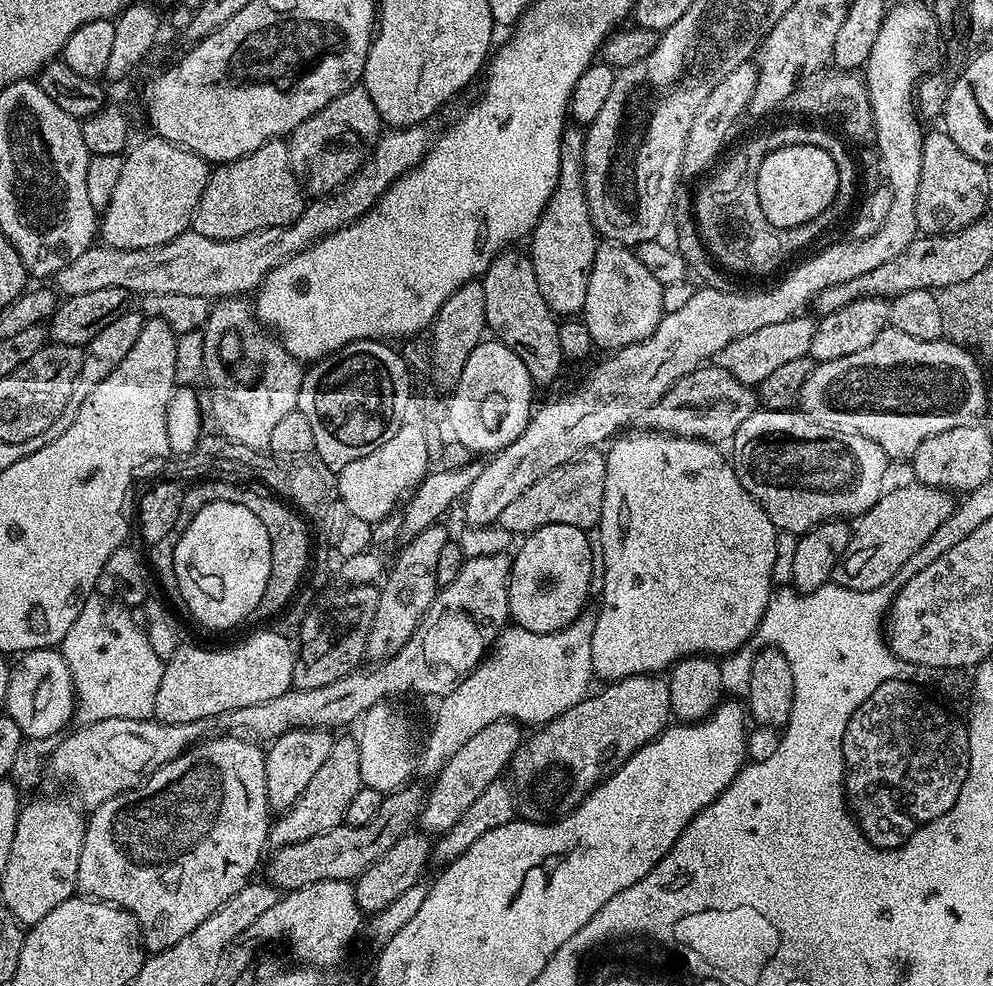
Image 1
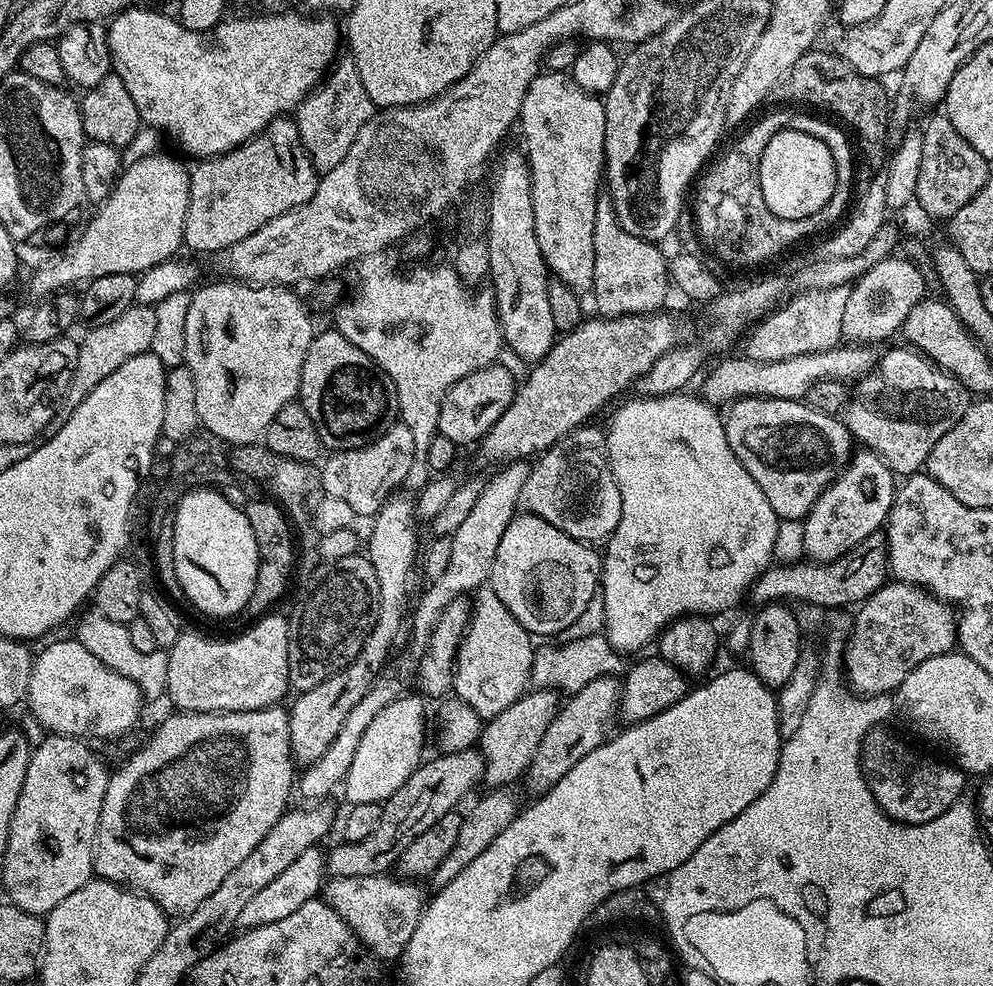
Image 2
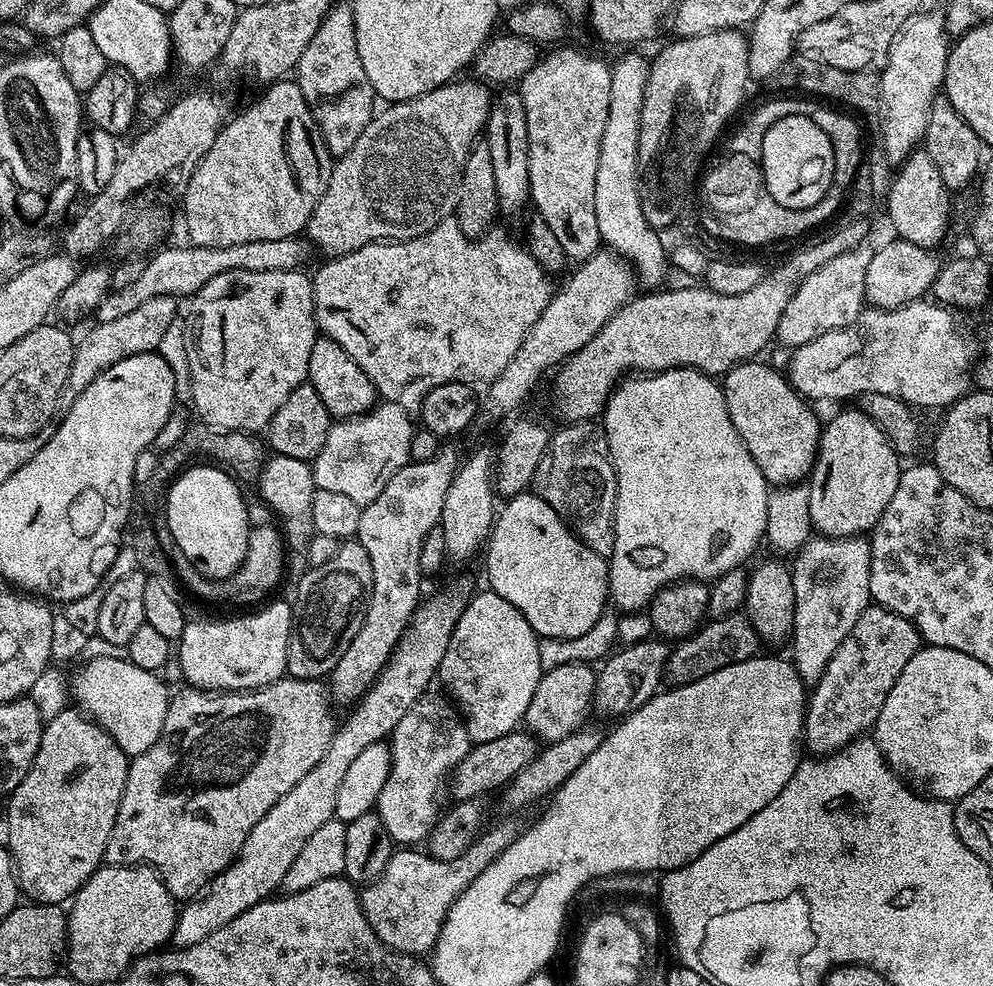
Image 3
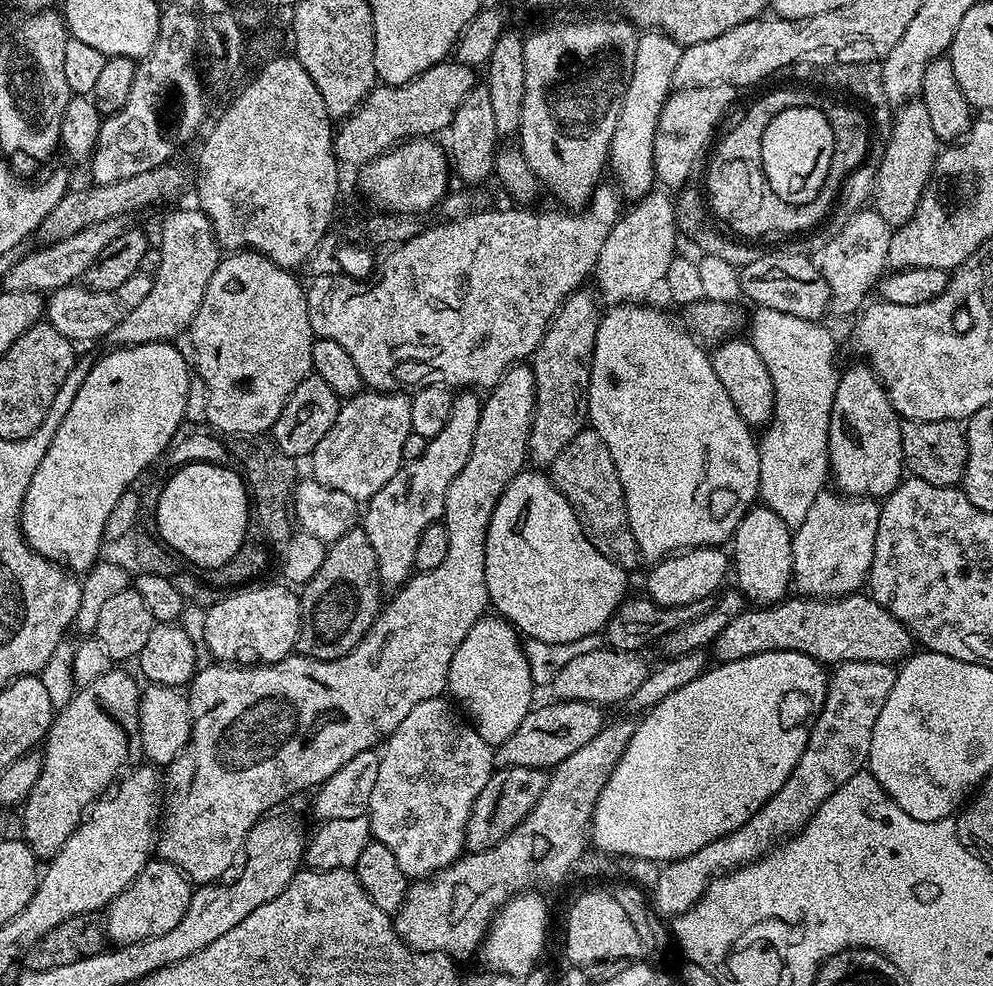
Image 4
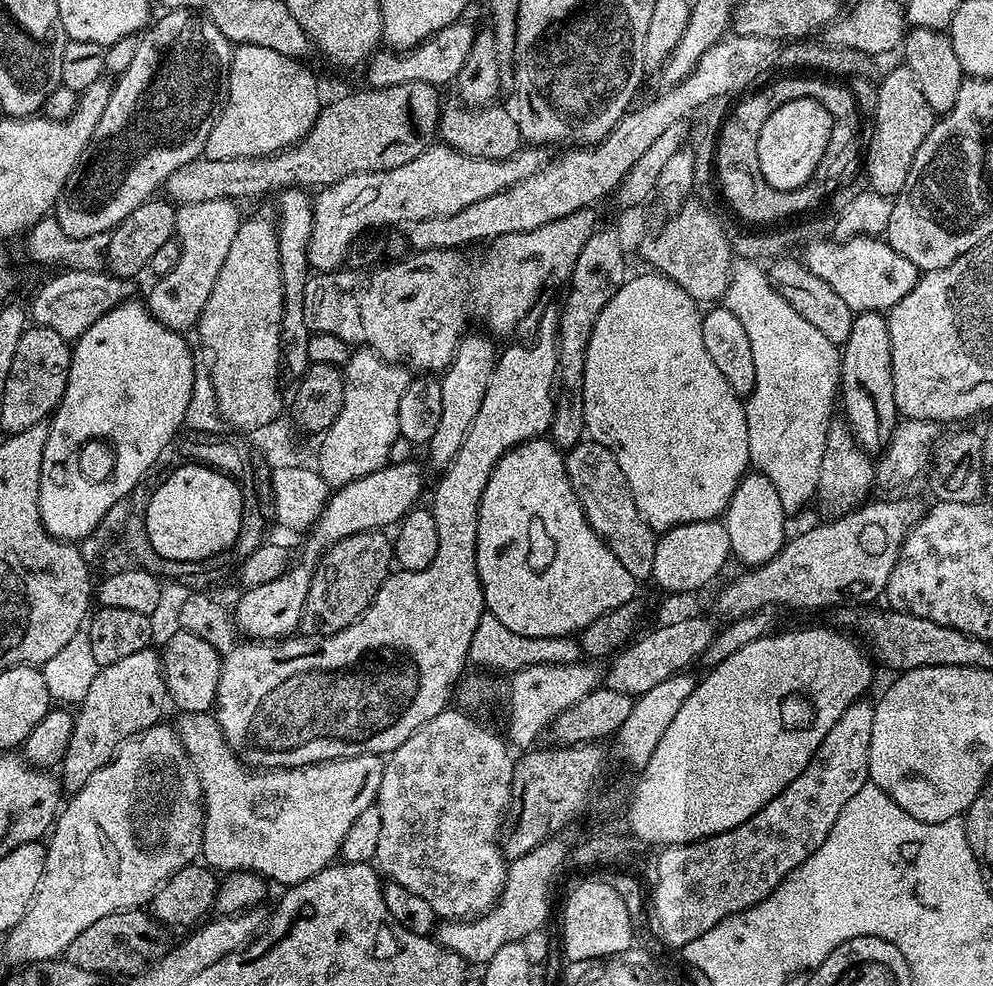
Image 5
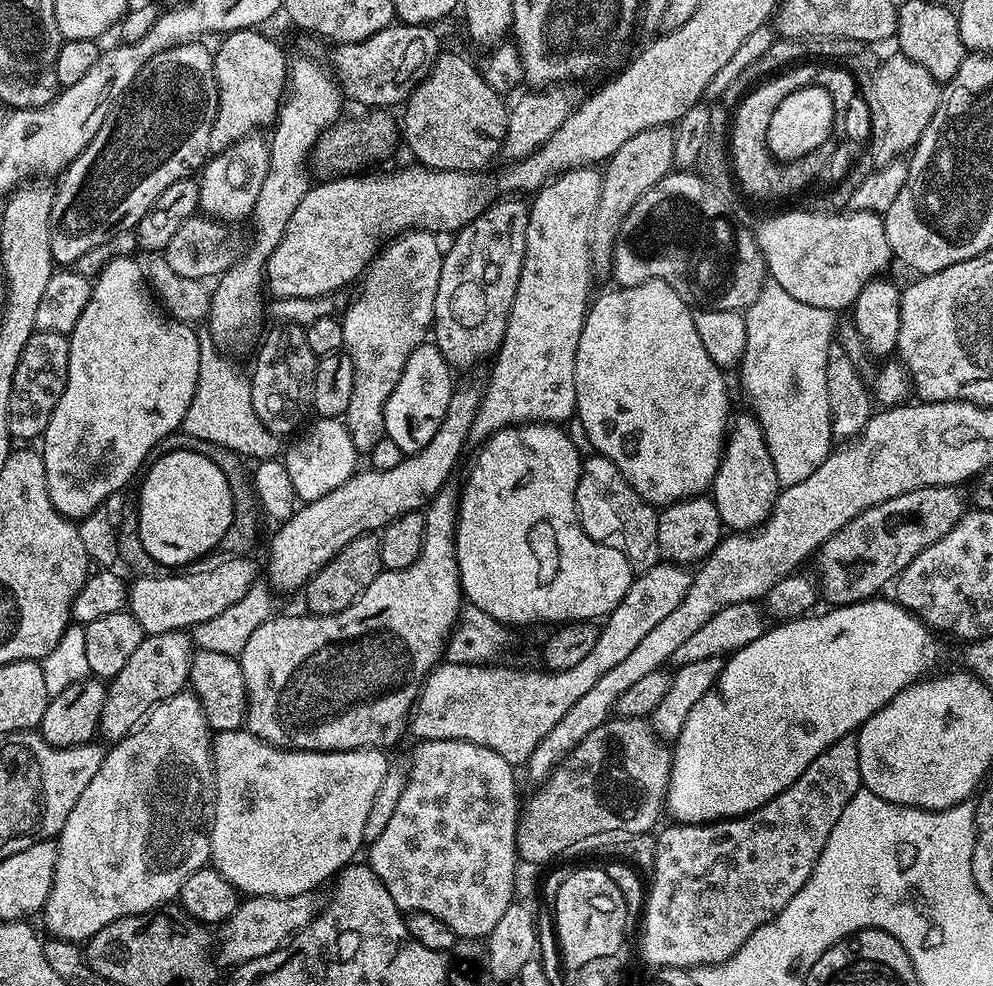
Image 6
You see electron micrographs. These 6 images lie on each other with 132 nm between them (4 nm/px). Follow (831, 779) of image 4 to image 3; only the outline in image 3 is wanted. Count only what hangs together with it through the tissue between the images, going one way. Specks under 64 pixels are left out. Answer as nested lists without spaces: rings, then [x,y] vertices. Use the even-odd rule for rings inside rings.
[[[870,606],[855,622],[850,634],[842,639],[841,645],[835,650],[830,658],[825,672],[814,687],[806,700],[806,711],[804,713],[804,735],[806,748],[813,757],[819,758],[837,752],[839,748],[845,748],[854,740],[859,740],[865,735],[864,732],[873,727],[882,710],[882,702],[886,702],[886,694],[894,690],[894,682],[898,674],[910,658],[914,658],[916,651],[922,647],[920,631],[906,618],[894,614],[890,610],[879,606]]]

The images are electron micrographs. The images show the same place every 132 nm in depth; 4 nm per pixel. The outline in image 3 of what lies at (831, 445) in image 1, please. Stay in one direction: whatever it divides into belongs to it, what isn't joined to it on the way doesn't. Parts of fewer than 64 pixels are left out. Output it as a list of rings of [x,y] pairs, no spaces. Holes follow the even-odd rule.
[[[759,359],[746,360],[724,373],[726,410],[730,410],[734,430],[746,442],[750,458],[758,462],[758,470],[762,470],[769,485],[796,486],[811,473],[816,462],[822,420],[812,413],[813,405],[789,384],[783,371],[775,372],[770,365],[760,363]]]

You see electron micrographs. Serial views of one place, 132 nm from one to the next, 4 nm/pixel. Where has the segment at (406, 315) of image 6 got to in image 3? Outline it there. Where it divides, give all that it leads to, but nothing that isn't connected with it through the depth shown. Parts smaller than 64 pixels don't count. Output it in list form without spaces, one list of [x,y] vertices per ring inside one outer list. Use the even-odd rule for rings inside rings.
[[[380,402],[371,412],[333,423],[322,450],[312,464],[316,487],[334,490],[361,506],[374,502],[374,498],[386,490],[386,482],[390,482],[390,478],[394,478],[394,474],[409,463],[414,431],[412,419],[402,406]]]

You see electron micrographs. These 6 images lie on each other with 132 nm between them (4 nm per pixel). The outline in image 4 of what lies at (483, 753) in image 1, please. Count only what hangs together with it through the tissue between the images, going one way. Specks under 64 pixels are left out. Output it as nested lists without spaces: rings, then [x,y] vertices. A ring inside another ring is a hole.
[[[603,646],[588,654],[571,659],[550,683],[556,700],[577,700],[607,706],[626,702],[642,682],[646,682],[650,664],[643,660],[640,652],[617,652],[615,648]]]

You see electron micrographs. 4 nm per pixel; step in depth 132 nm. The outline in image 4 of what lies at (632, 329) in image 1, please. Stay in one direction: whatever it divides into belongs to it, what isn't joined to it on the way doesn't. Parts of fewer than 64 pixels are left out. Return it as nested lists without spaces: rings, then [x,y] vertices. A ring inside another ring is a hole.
[[[644,30],[637,35],[634,66],[626,94],[622,98],[622,110],[618,110],[618,126],[614,126],[614,138],[608,151],[610,176],[611,172],[613,176],[611,179],[625,201],[637,202],[643,199],[657,183],[654,170],[656,123],[673,91],[672,79],[674,70],[678,70],[681,51],[681,45],[673,42],[664,32]]]

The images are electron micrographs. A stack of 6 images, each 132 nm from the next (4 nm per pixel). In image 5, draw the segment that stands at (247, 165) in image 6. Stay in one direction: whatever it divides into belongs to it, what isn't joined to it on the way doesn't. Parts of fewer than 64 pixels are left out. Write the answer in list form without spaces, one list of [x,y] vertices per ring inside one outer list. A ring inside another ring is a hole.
[[[230,200],[194,202],[177,207],[174,236],[179,243],[180,257],[169,273],[155,281],[146,299],[148,311],[155,320],[162,322],[162,326],[184,334],[187,328],[195,329],[199,325],[210,290],[214,290],[214,282],[218,282],[218,270],[222,270],[222,262],[226,262],[226,254],[234,243],[234,234],[238,234],[242,213],[236,208],[239,207]]]

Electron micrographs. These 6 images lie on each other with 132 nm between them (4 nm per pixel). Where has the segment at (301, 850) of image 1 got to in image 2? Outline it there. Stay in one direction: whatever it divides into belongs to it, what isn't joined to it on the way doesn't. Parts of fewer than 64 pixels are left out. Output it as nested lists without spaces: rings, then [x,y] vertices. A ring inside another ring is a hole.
[[[475,747],[461,752],[444,752],[431,760],[425,759],[394,790],[389,800],[383,803],[382,826],[374,830],[370,838],[358,842],[339,842],[326,852],[326,868],[333,877],[337,876],[379,876],[387,873],[388,868],[397,863],[400,855],[418,838],[418,834],[426,834],[442,818],[442,814],[457,811],[460,803],[471,794],[484,779],[484,754]]]

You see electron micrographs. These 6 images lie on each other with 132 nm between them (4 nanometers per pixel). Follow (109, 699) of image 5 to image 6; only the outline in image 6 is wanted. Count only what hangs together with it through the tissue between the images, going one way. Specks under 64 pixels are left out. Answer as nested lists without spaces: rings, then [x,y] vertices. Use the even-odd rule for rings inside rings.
[[[187,631],[145,635],[138,650],[130,654],[126,666],[122,666],[122,670],[118,670],[118,674],[107,685],[108,693],[100,715],[99,735],[104,735],[108,742],[123,740],[156,705],[185,691],[193,651],[194,641]]]

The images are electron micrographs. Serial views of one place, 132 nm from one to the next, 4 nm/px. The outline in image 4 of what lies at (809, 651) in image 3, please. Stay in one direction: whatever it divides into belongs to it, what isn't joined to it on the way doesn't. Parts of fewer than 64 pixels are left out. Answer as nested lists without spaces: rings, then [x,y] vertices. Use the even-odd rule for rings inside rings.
[[[828,488],[820,491],[805,521],[793,531],[791,560],[795,591],[813,598],[831,598],[857,593],[867,585],[879,517],[880,504],[875,499],[845,496]]]

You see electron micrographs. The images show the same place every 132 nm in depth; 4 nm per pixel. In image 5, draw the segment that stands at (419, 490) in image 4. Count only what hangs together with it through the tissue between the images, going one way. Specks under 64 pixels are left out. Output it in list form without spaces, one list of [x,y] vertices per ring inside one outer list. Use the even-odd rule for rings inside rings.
[[[465,335],[456,347],[454,358],[439,377],[442,414],[438,418],[438,426],[431,428],[427,437],[428,460],[437,470],[447,468],[454,454],[458,454],[458,446],[462,446],[466,430],[470,430],[470,422],[474,422],[478,415],[478,409],[482,407],[482,398],[486,398],[486,386],[490,386],[490,374],[496,365],[498,348],[491,344],[493,341],[487,335],[484,336]]]

